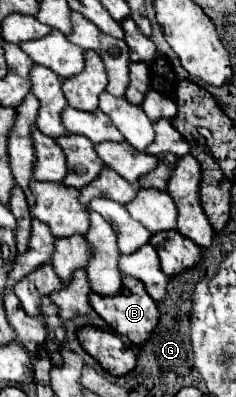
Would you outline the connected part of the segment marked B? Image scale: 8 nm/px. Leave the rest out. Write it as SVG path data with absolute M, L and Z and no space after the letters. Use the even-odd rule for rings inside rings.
M123 275L123 287L117 295L111 297L103 297L103 295L91 295L91 307L97 311L97 315L111 325L119 335L127 337L131 343L139 345L147 339L147 335L151 335L151 331L155 329L155 323L159 319L159 311L155 301L147 295L147 291L143 291L143 283L139 283L139 279L133 279L129 275Z

